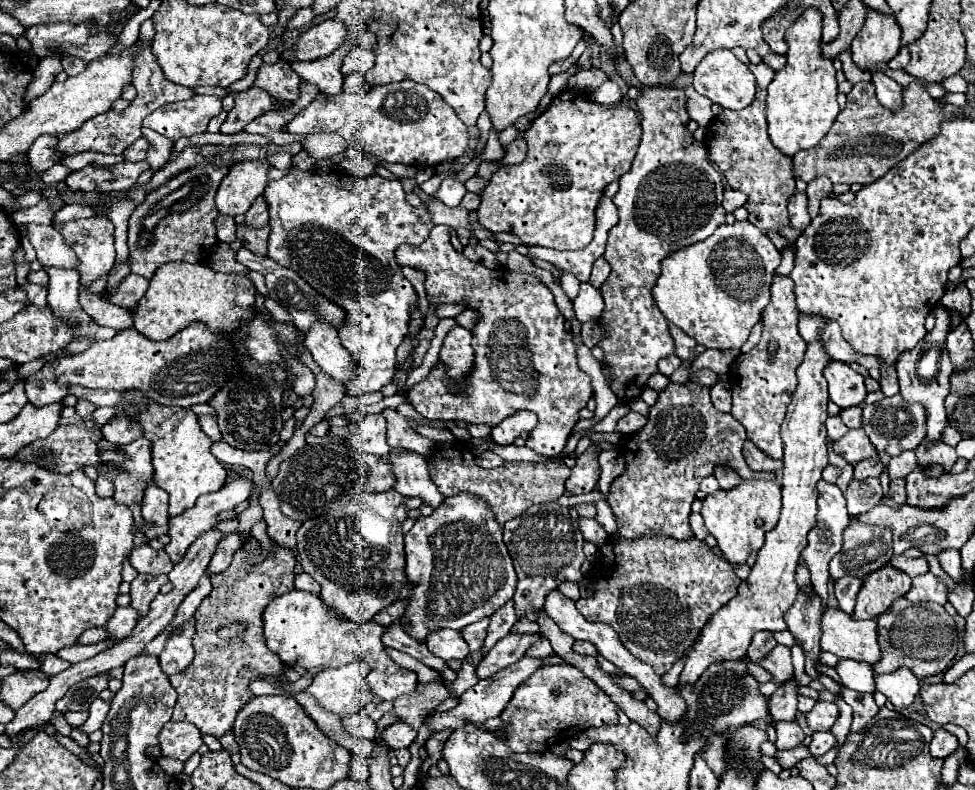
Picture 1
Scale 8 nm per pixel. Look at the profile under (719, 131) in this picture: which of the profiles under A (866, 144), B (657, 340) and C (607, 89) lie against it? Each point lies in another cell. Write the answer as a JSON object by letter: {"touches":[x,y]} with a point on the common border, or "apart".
{"A":{"touches":[792,168]},"B":{"touches":[713,163]},"C":"apart"}

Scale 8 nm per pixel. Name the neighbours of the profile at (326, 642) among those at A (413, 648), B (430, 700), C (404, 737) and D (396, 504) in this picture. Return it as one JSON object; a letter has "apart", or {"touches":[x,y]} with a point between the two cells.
{"A":{"touches":[382,636]},"B":{"touches":[407,694]},"C":"apart","D":{"touches":[342,616]}}

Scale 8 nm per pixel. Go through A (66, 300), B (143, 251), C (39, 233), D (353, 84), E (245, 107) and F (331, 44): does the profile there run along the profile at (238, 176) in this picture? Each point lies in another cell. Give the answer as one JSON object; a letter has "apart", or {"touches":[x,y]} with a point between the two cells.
{"A":"apart","B":{"touches":[216,191]},"C":"apart","D":"apart","E":"apart","F":"apart"}

